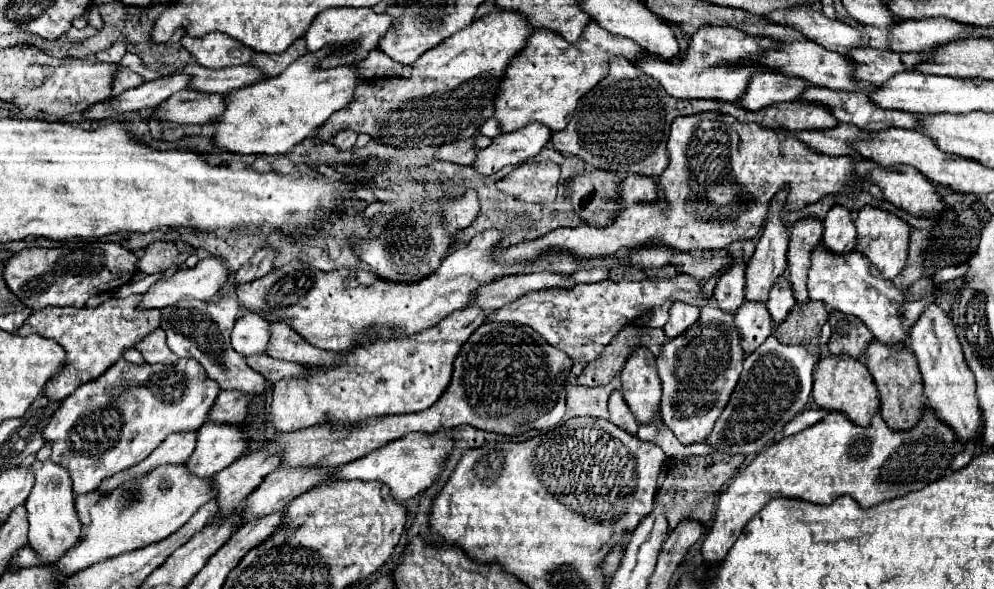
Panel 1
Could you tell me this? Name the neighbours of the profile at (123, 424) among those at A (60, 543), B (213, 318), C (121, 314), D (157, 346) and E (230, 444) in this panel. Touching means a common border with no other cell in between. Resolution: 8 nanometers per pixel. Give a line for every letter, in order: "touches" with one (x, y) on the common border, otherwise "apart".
A: touches (67, 473)
B: touches (203, 369)
C: touches (92, 380)
D: touches (163, 363)
E: touches (201, 425)

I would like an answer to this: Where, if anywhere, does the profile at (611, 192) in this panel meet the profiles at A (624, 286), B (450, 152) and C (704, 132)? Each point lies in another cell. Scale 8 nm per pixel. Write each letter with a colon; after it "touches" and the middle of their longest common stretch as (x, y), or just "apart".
A: apart
B: apart
C: touches (605, 226)

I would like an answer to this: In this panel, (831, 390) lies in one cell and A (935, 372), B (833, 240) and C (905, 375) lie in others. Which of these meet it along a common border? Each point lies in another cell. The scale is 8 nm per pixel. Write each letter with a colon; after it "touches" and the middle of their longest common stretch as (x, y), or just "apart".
A: apart
B: apart
C: touches (873, 383)

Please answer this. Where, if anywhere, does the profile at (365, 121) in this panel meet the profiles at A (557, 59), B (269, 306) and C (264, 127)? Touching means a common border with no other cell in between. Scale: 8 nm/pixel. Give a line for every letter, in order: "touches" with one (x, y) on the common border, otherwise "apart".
A: touches (505, 72)
B: apart
C: touches (341, 108)

